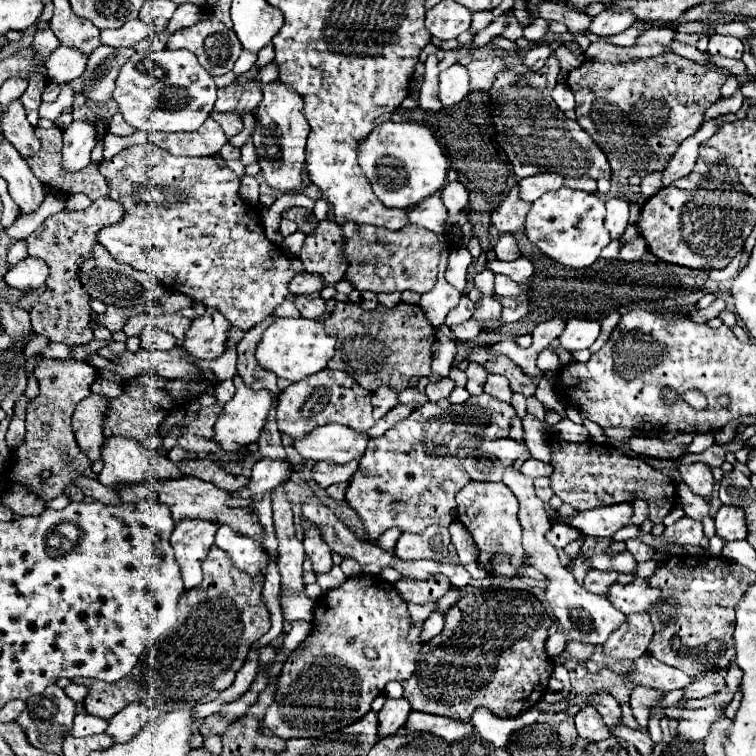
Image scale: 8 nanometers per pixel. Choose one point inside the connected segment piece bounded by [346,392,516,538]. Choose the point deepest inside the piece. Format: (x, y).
(418, 464)

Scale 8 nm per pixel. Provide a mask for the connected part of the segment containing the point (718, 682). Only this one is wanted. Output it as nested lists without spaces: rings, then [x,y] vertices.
[[[708,674],[708,676],[702,676],[698,680],[694,680],[686,692],[684,692],[684,698],[704,698],[704,696],[712,696],[720,690],[726,688],[726,680],[718,674]]]

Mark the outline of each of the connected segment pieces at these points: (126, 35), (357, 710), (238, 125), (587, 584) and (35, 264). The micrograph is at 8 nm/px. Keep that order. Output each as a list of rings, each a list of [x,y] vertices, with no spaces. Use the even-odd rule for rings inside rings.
[[[136,18],[136,20],[126,22],[126,24],[124,24],[122,28],[118,28],[118,30],[102,30],[102,32],[100,32],[100,40],[102,40],[102,44],[106,44],[106,46],[122,48],[122,46],[134,46],[134,44],[138,44],[140,40],[148,38],[150,34],[154,34],[152,24],[144,24],[144,20]]]
[[[376,576],[348,578],[342,586],[328,590],[316,600],[312,634],[306,638],[286,660],[280,672],[278,692],[272,706],[266,712],[264,724],[280,738],[318,738],[320,734],[340,730],[350,722],[364,716],[376,696],[384,692],[388,682],[404,682],[416,670],[416,656],[426,642],[420,640],[424,622],[412,622],[408,606],[400,600],[396,588]],[[364,648],[374,648],[378,658],[370,660],[364,656]]]
[[[212,112],[212,118],[222,126],[226,138],[232,138],[242,130],[242,116],[236,112]]]
[[[590,570],[586,574],[586,580],[584,580],[584,588],[592,594],[600,594],[600,596],[606,596],[608,594],[608,588],[612,588],[612,584],[616,584],[616,578],[618,574],[616,572],[604,572],[604,570]]]
[[[26,258],[24,262],[16,264],[6,276],[4,280],[12,286],[18,288],[22,292],[30,292],[30,290],[38,290],[46,284],[48,280],[48,272],[50,268],[36,258]]]

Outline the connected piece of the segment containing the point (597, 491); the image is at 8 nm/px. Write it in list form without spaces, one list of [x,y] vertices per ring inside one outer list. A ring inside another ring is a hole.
[[[550,440],[550,456],[552,456],[552,466],[554,466],[554,474],[550,476],[550,484],[556,496],[562,498],[562,502],[574,506],[576,510],[592,510],[598,506],[610,506],[610,504],[618,504],[618,502],[632,502],[636,496],[642,496],[648,504],[650,504],[650,520],[652,522],[662,522],[664,516],[670,512],[670,504],[674,502],[676,496],[676,486],[672,482],[666,482],[662,472],[654,470],[650,464],[646,464],[642,458],[638,456],[628,456],[624,454],[620,448],[612,448],[612,446],[600,446],[594,442],[582,442],[582,444],[574,444],[574,442],[564,442],[564,440]]]

